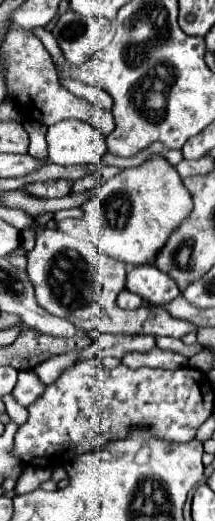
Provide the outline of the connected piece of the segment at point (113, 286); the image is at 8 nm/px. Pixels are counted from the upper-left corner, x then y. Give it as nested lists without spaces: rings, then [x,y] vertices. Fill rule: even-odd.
[[[61,220],[57,222],[55,230],[41,228],[37,232],[37,252],[27,254],[27,258],[27,274],[35,288],[37,304],[53,316],[71,320],[71,324],[75,324],[79,332],[87,334],[89,330],[99,330],[109,334],[151,334],[181,338],[183,334],[197,330],[193,324],[173,318],[159,308],[139,308],[137,312],[119,310],[115,298],[123,290],[127,268],[125,264],[121,264],[121,260],[103,254],[91,240],[83,236],[81,220]]]

